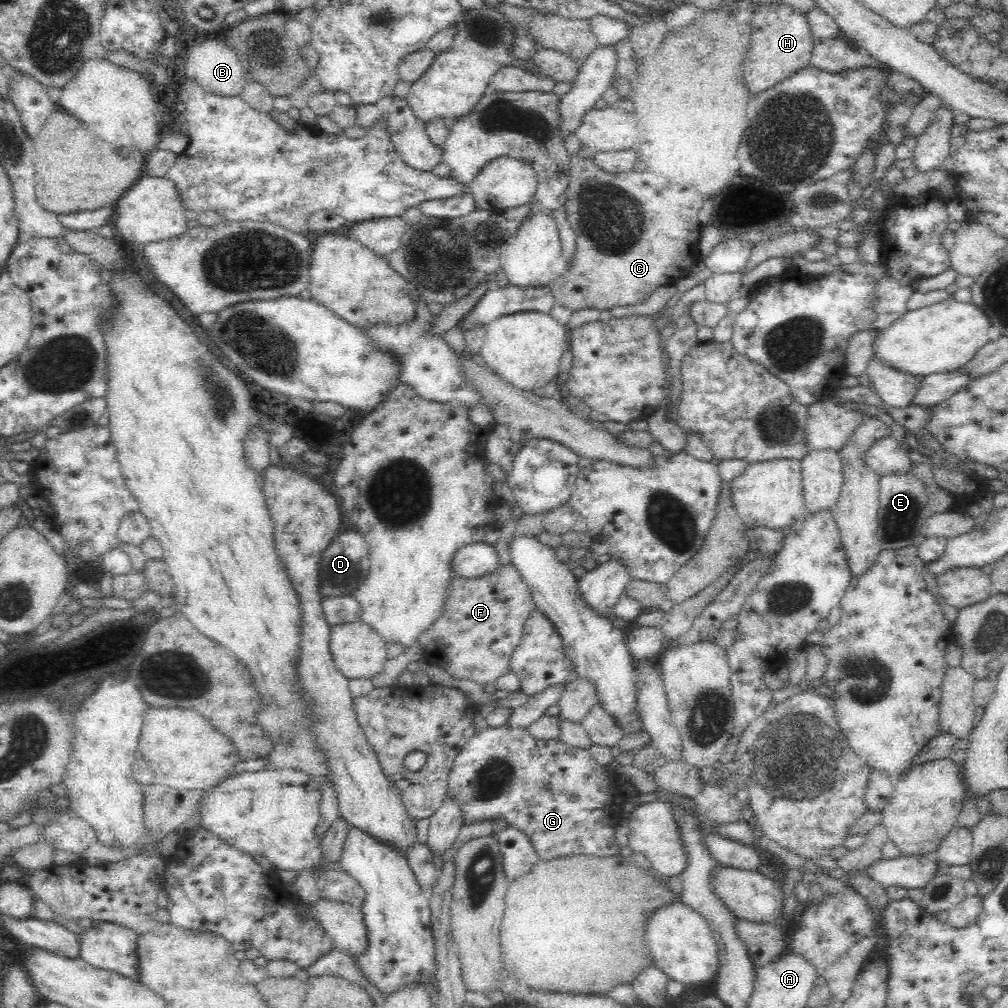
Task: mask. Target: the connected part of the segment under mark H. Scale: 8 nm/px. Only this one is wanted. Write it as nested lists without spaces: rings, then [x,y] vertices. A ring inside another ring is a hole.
[[[778,2],[754,6],[754,11],[745,18],[751,28],[751,40],[742,70],[750,94],[764,92],[766,88],[782,82],[793,72],[810,65],[816,40],[812,35],[806,14]]]

